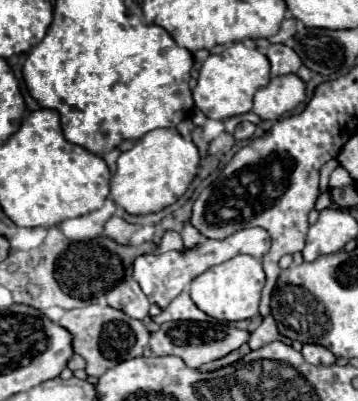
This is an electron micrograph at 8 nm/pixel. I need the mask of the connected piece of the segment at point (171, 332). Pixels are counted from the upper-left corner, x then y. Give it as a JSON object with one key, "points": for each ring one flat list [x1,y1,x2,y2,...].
{"points":[[209,320,209,322,165,322,165,324,161,324,159,332,151,334,149,346,151,346,151,352,155,356,179,356,179,358,185,360,185,364,189,368,199,368,201,364,213,362,213,360,223,358,229,352,237,350,241,344,249,342,249,336,251,336,251,332,233,328,233,326,229,326,225,322,219,322,219,320]]}

